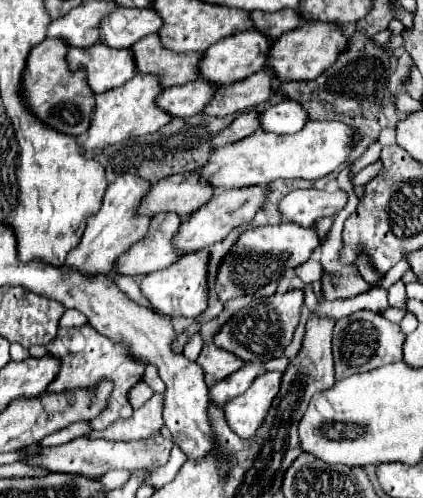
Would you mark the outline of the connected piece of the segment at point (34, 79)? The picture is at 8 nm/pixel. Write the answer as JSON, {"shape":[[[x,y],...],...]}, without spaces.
{"shape":[[[45,39],[35,45],[27,57],[27,67],[23,73],[23,95],[31,111],[51,127],[69,133],[69,135],[83,135],[91,123],[91,107],[95,107],[95,93],[87,87],[85,71],[71,71],[67,67],[67,51],[59,39]]]}

